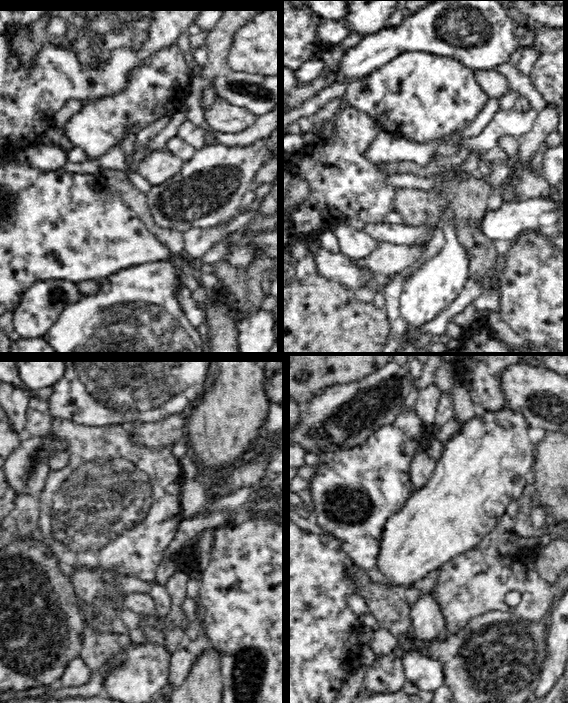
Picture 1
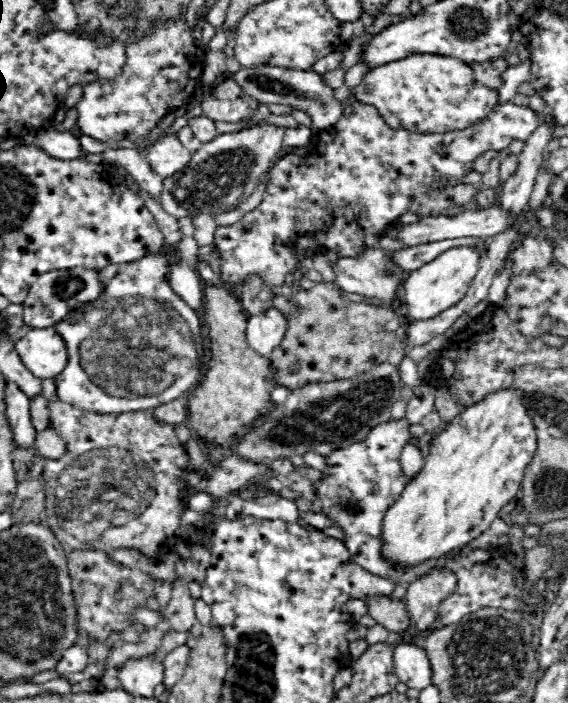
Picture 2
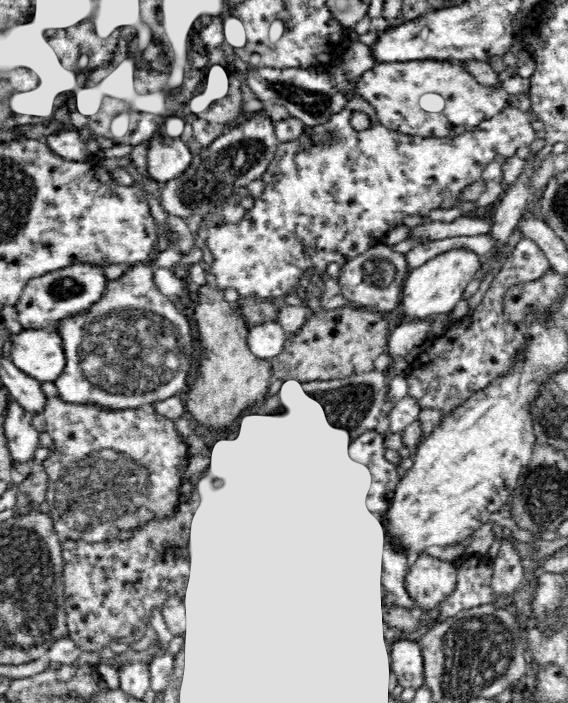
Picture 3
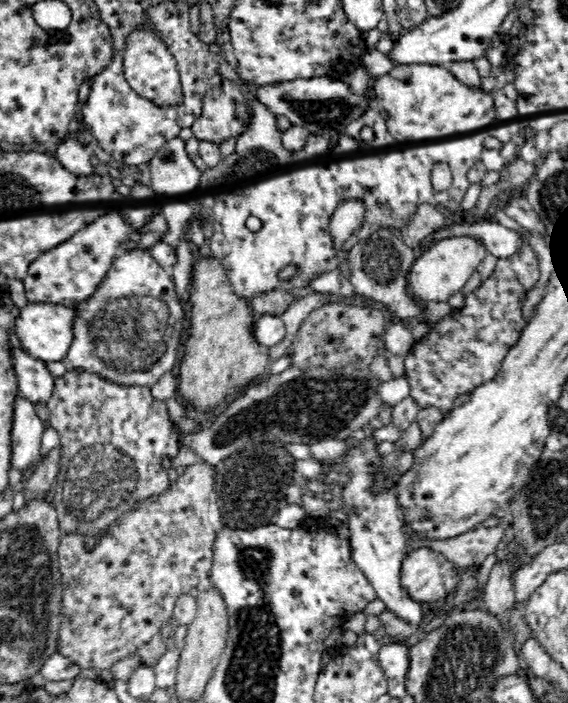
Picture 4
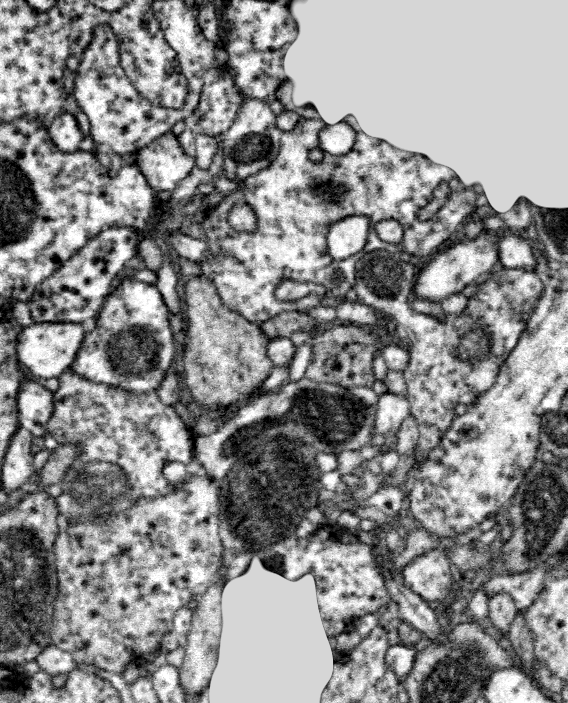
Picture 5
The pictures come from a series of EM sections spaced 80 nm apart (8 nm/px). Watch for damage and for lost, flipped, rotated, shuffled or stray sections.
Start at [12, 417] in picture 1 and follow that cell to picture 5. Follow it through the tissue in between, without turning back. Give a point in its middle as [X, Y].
[18, 467]

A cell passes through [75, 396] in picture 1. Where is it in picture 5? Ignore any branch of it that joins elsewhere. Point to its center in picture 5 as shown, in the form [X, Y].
[130, 349]

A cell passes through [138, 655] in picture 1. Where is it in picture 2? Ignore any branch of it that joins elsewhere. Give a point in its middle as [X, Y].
[140, 677]

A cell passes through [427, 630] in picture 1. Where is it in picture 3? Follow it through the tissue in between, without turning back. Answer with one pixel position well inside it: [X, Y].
[431, 580]

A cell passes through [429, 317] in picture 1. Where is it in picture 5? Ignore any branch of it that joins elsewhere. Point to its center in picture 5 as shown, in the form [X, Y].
[461, 265]

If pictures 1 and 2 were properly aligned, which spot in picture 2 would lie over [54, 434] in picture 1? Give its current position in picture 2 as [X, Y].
[57, 424]

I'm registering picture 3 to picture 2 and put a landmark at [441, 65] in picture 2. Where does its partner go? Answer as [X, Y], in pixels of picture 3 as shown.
[443, 70]

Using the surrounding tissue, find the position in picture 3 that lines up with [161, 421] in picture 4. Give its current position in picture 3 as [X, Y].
[168, 432]

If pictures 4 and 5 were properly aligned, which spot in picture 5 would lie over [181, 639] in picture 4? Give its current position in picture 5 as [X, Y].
[181, 648]

